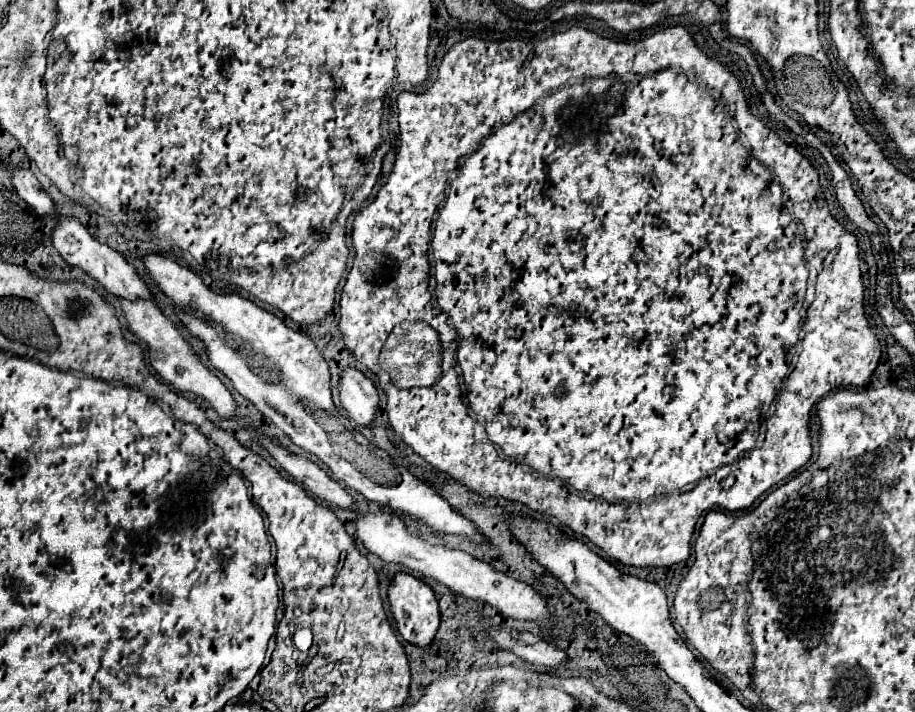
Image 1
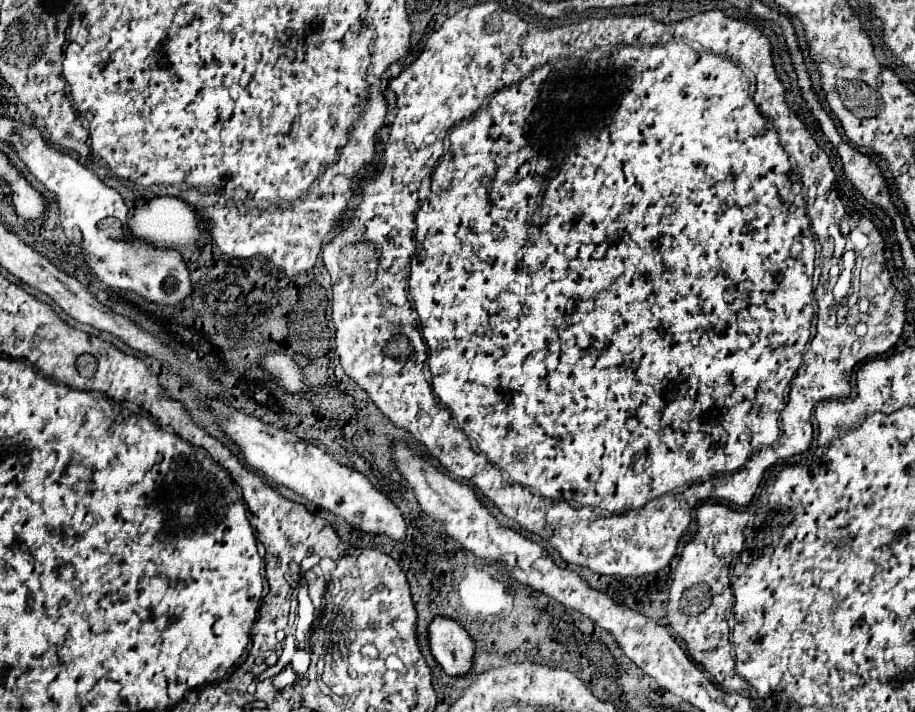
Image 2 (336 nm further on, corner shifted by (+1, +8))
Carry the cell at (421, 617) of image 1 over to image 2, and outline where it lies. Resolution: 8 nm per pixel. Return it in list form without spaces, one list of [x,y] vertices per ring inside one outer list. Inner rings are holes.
[[[435,618],[429,626],[429,644],[445,674],[465,676],[471,672],[475,642],[455,620]]]

